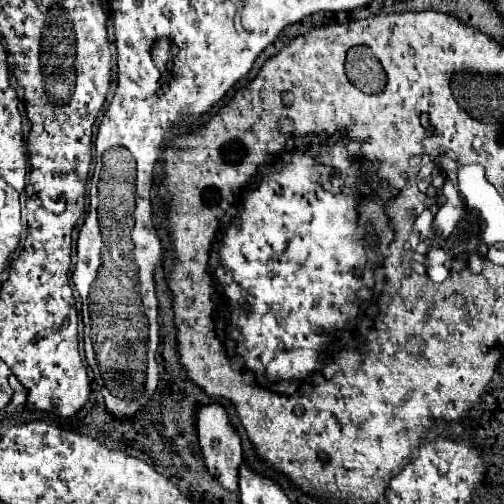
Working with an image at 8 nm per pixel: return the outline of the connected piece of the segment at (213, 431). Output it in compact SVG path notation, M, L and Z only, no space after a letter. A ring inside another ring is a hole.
M212 403L198 411L198 437L200 437L200 449L206 469L212 473L212 477L218 479L218 483L226 491L238 493L238 467L242 465L242 447L240 447L240 437L232 429L224 407Z

